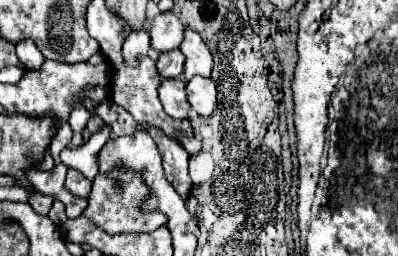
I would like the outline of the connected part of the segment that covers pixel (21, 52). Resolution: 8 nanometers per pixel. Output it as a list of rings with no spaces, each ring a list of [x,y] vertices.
[[[28,39],[16,43],[16,55],[26,69],[40,69],[40,63],[44,63],[44,55],[40,55],[40,51]]]

